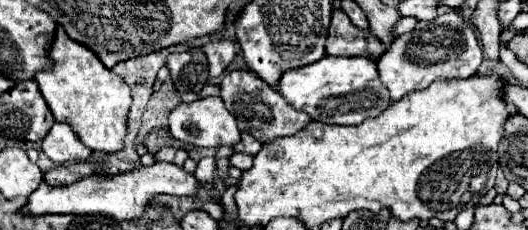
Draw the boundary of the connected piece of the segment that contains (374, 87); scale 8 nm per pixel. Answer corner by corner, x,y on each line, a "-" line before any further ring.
325,56
315,64
289,70
283,74
277,90
283,98
289,100
297,110
303,110
311,120
325,124
361,124
367,118
379,116
389,104
389,92
379,80
377,62
367,60
365,56
355,58
333,58

